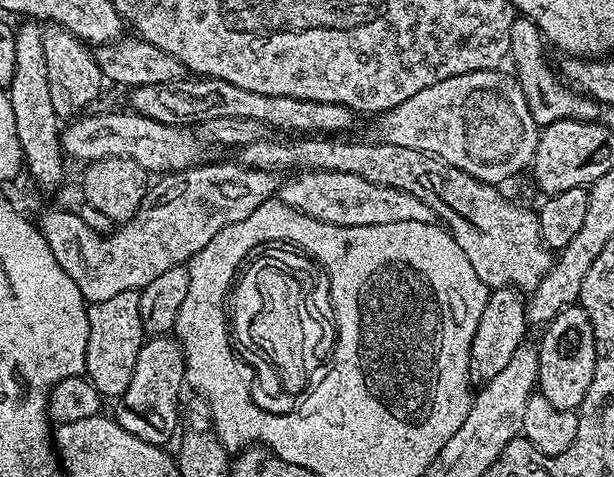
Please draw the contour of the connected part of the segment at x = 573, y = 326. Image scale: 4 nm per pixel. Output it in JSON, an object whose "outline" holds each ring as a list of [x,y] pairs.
{"outline":[[[565,306],[553,320],[548,321],[543,332],[544,337],[538,343],[539,395],[544,396],[546,402],[558,410],[576,412],[586,398],[586,390],[590,390],[590,382],[594,378],[596,343],[590,318],[582,307]]]}

